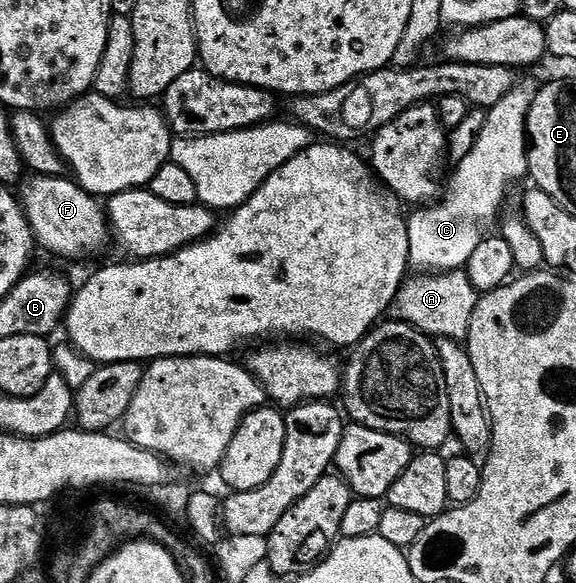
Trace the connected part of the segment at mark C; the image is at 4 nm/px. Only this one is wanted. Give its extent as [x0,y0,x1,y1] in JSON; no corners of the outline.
[408,84,534,272]

